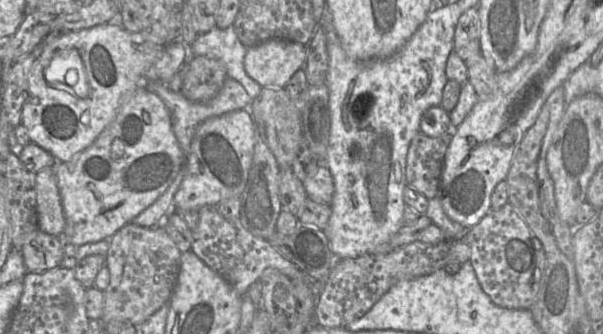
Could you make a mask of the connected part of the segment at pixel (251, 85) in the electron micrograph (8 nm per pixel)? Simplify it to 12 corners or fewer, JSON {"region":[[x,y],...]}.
{"region":[[234,26],[212,28],[190,46],[190,56],[220,60],[251,98],[262,87],[244,70],[247,51]]}

